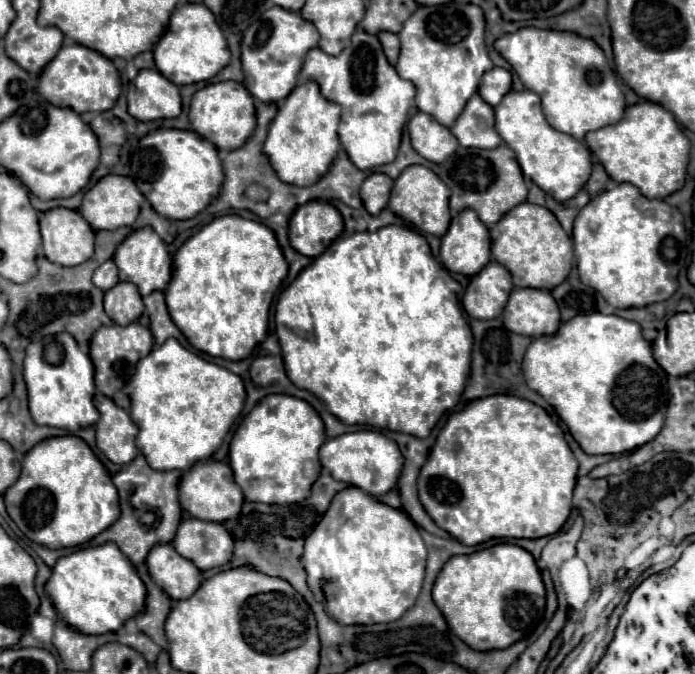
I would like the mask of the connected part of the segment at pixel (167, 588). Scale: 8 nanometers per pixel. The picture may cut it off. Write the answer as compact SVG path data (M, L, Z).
M158 544L146 558L148 572L156 586L160 586L172 600L184 600L198 590L202 572L186 558L182 558L170 544Z

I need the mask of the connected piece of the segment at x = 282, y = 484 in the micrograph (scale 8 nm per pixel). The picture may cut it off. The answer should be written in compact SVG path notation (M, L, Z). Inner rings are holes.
M286 394L266 396L242 420L230 442L234 482L250 502L284 506L302 502L320 474L318 450L324 440L324 422L308 402Z

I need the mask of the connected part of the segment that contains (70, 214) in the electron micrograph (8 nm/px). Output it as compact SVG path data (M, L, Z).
M52 208L40 216L42 250L52 264L78 266L94 254L94 230L78 210Z

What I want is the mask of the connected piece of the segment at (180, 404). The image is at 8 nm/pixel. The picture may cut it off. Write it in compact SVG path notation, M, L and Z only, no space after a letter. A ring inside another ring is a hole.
M174 338L166 340L158 350L152 350L136 364L136 372L126 384L126 394L132 400L130 416L140 428L136 436L136 446L154 470L184 470L192 462L210 458L220 448L234 420L240 416L246 396L240 376L202 360Z

